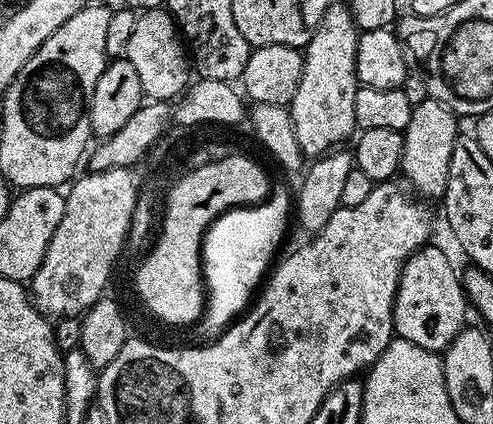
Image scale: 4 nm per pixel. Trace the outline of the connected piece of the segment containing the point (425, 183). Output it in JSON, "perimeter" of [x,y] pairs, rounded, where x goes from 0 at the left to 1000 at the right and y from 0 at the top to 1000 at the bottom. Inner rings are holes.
{"perimeter":[[[864,236],[836,252],[832,290],[815,307],[819,318],[819,363],[811,387],[817,425],[832,439],[834,453],[854,467],[899,467],[909,439],[913,403],[913,366],[921,366],[921,337],[929,321],[925,307],[929,278],[897,243]],[[844,453],[844,455],[842,455]],[[854,455],[854,458],[852,458]]]}

